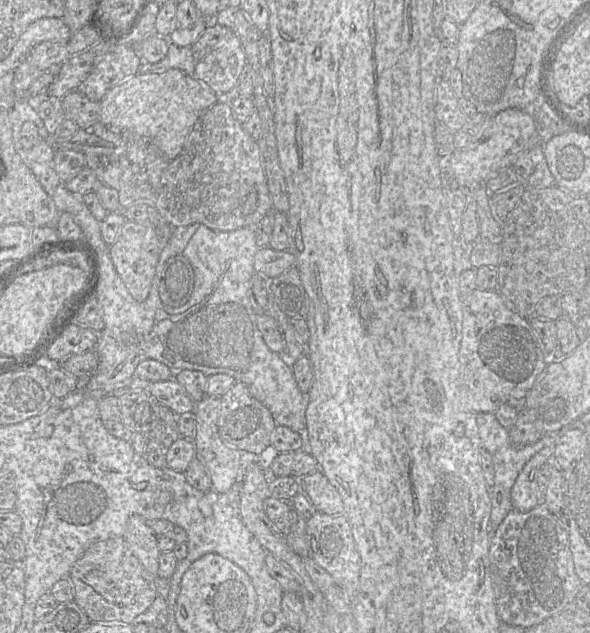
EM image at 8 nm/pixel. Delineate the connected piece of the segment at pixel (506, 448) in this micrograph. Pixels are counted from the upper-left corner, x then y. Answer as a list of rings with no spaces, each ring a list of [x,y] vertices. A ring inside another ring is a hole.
[[[478,413],[476,414],[476,421],[483,449],[491,455],[494,463],[492,498],[488,521],[488,534],[491,538],[506,515],[511,511],[516,511],[508,499],[508,492],[513,487],[525,464],[545,445],[542,439],[526,446],[518,447],[513,445],[510,440],[509,430],[498,422],[494,413]]]

